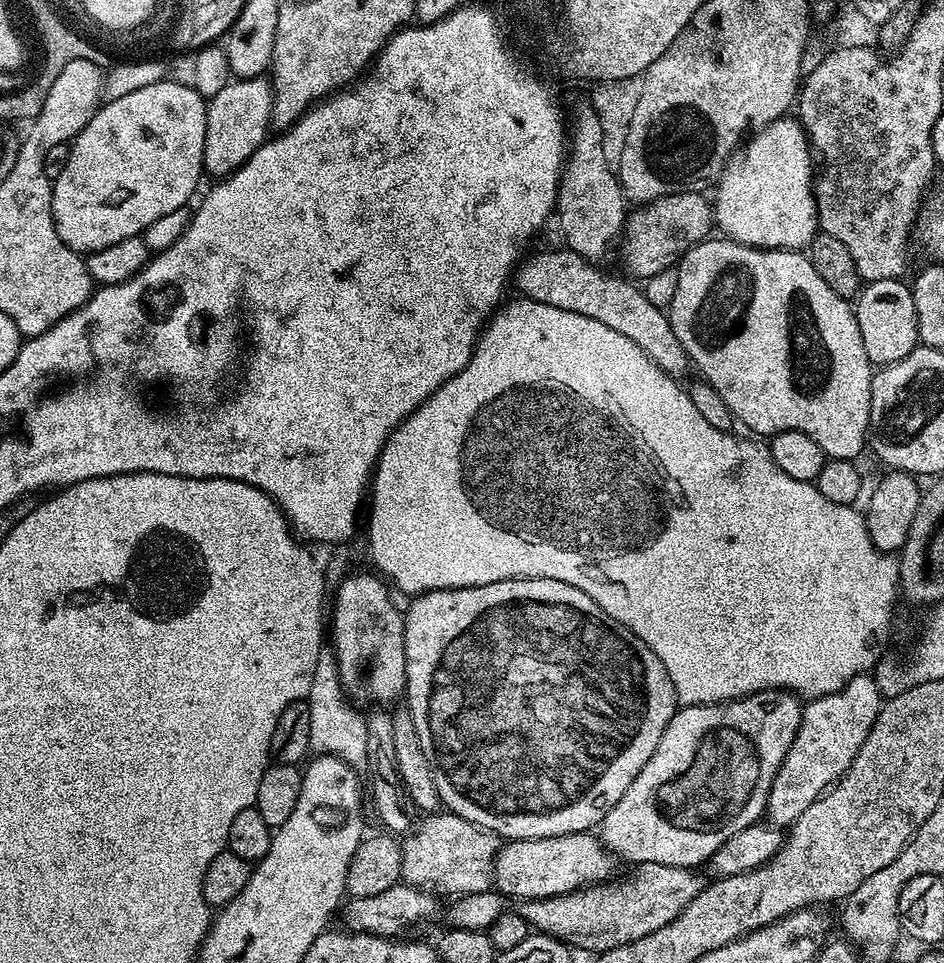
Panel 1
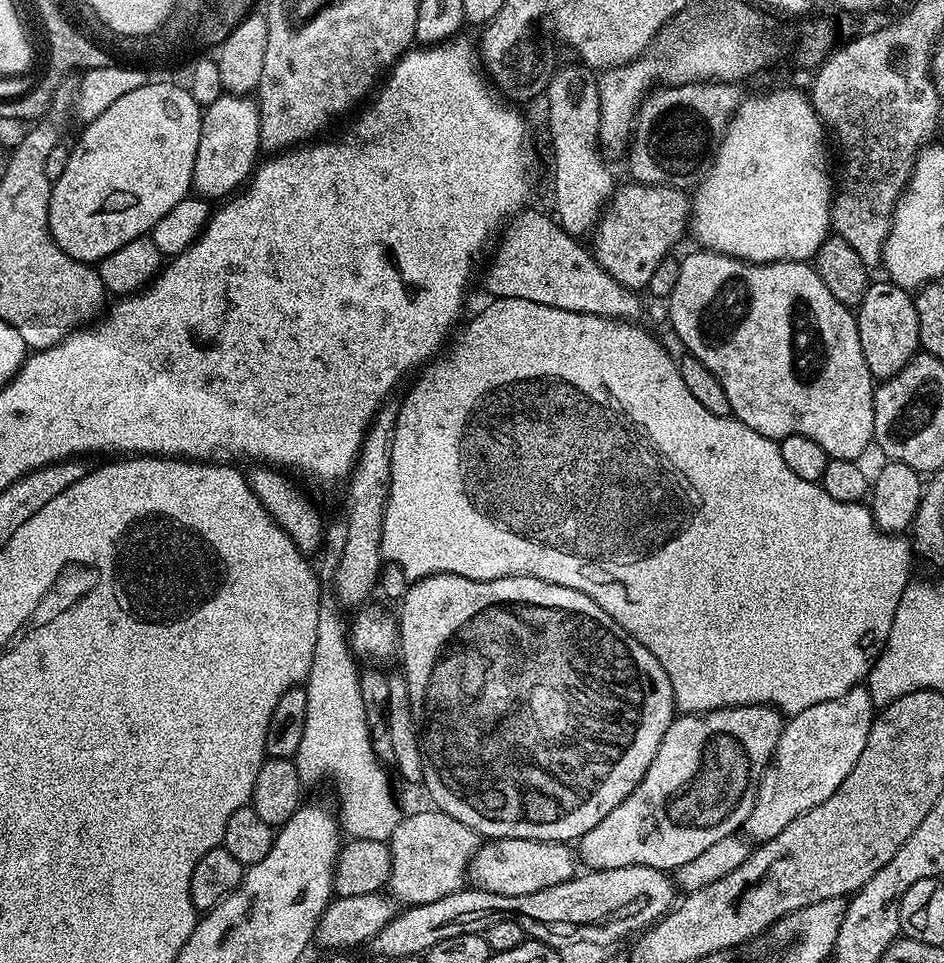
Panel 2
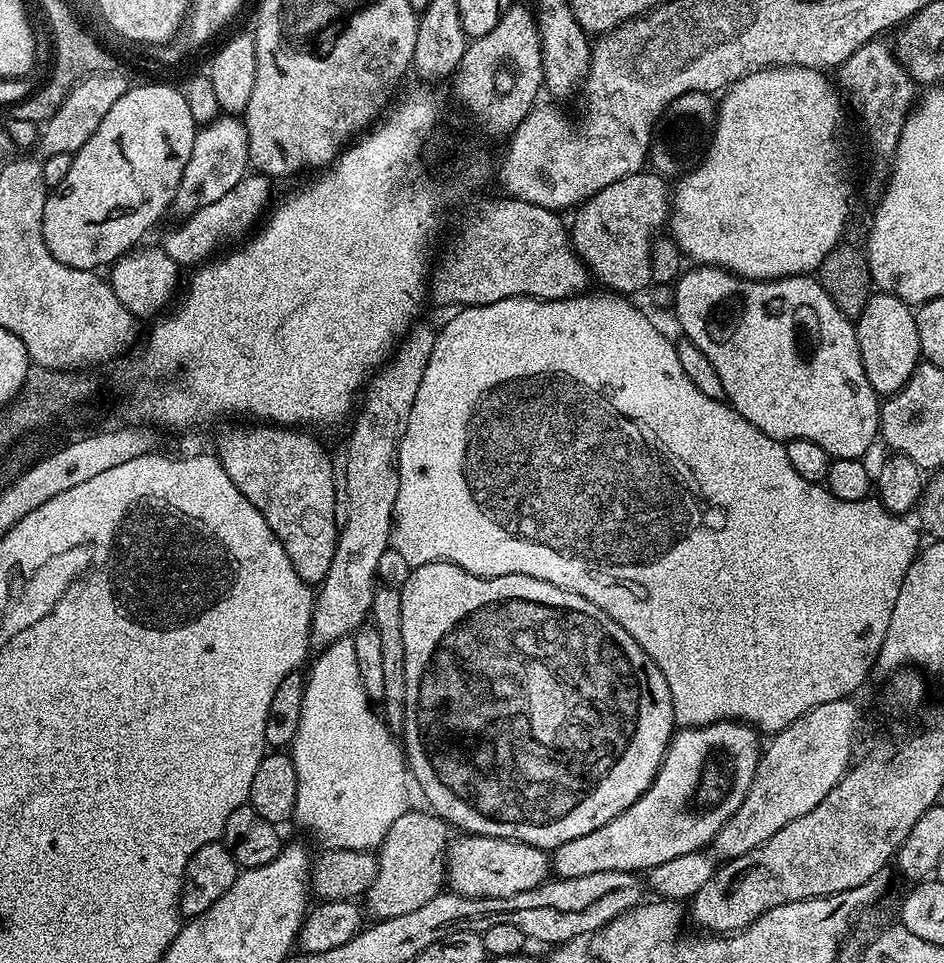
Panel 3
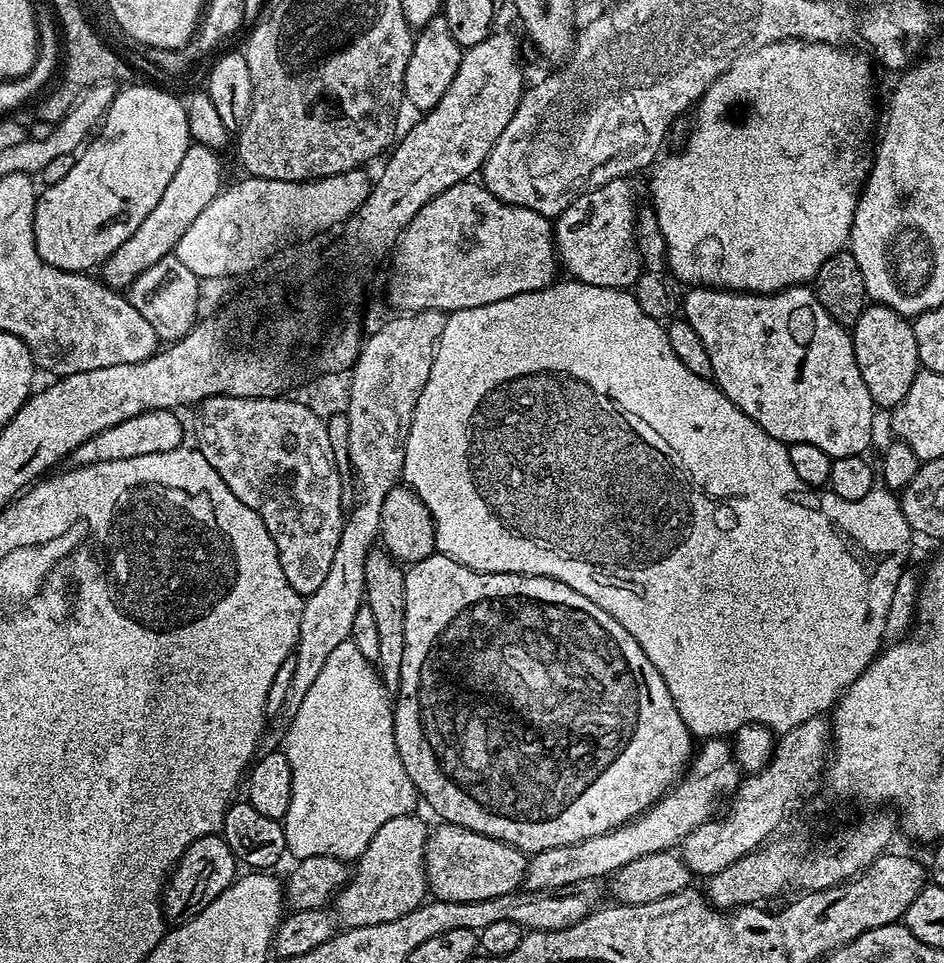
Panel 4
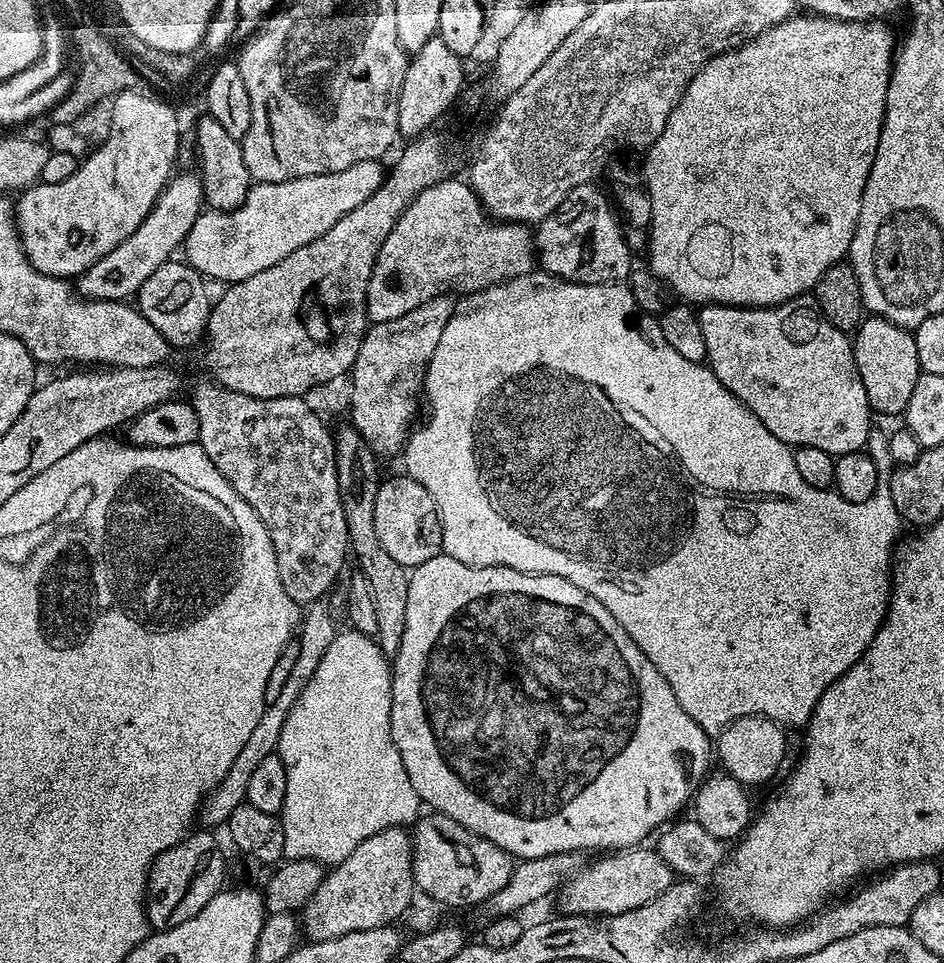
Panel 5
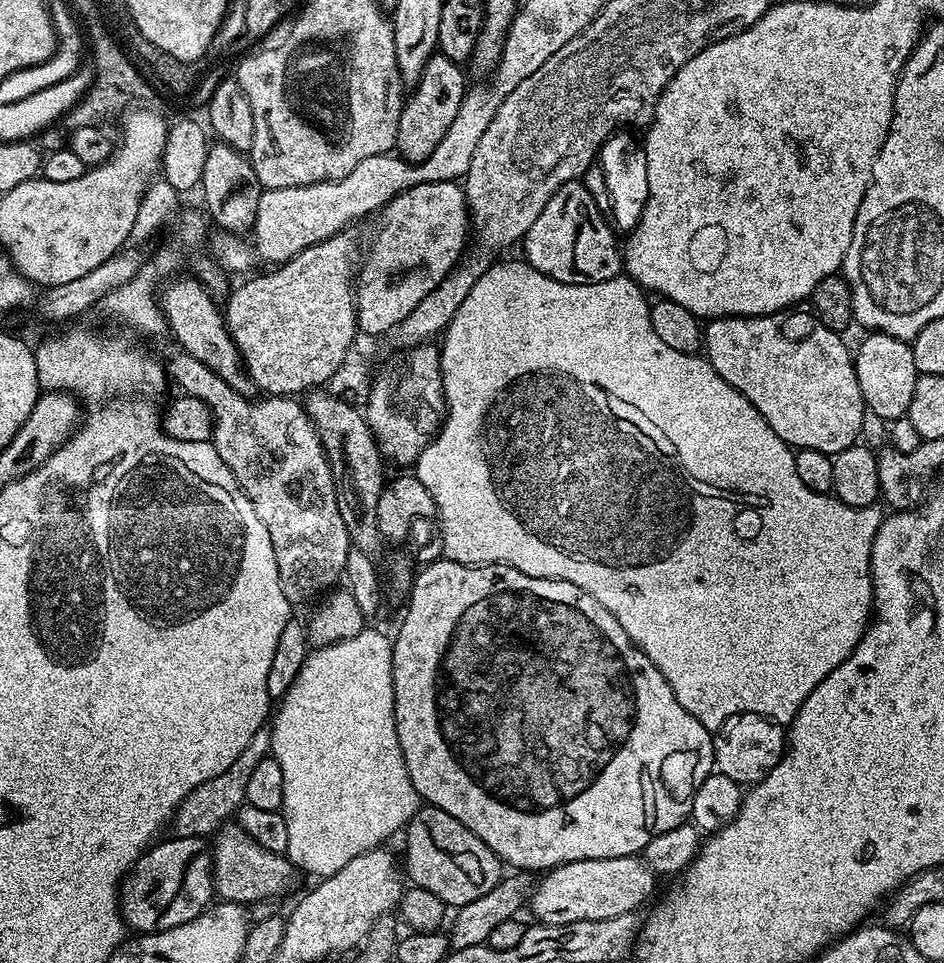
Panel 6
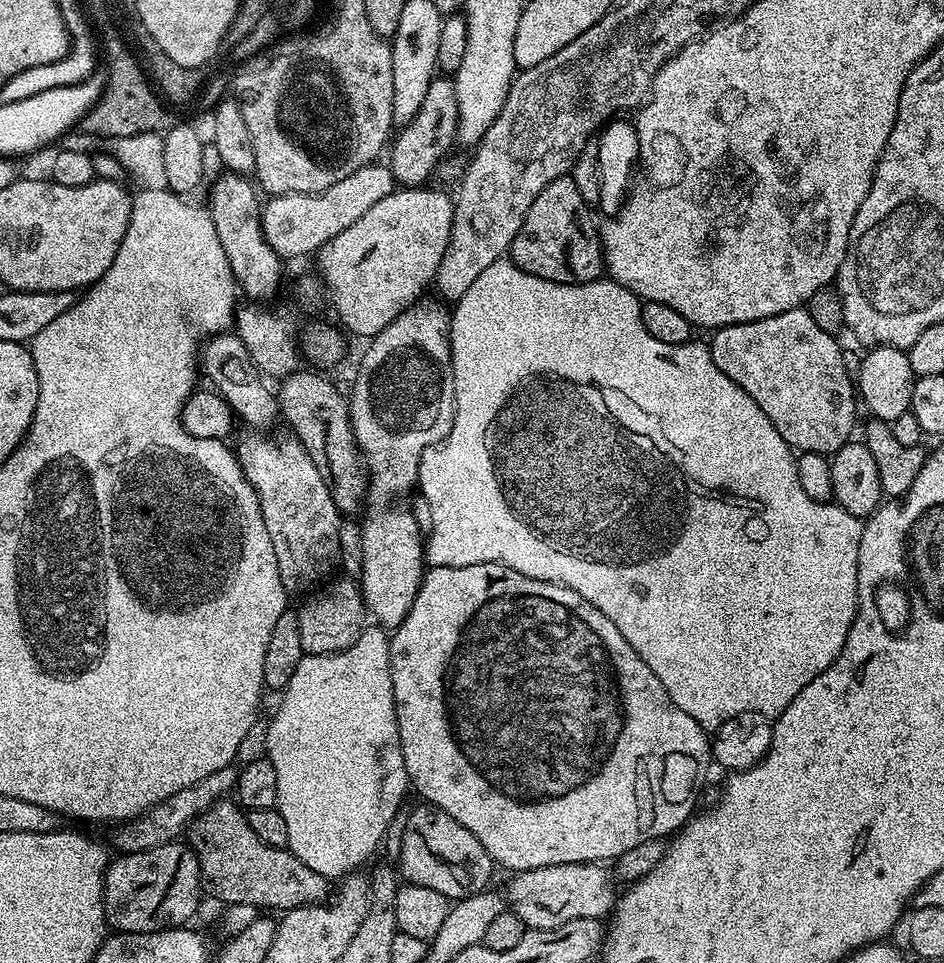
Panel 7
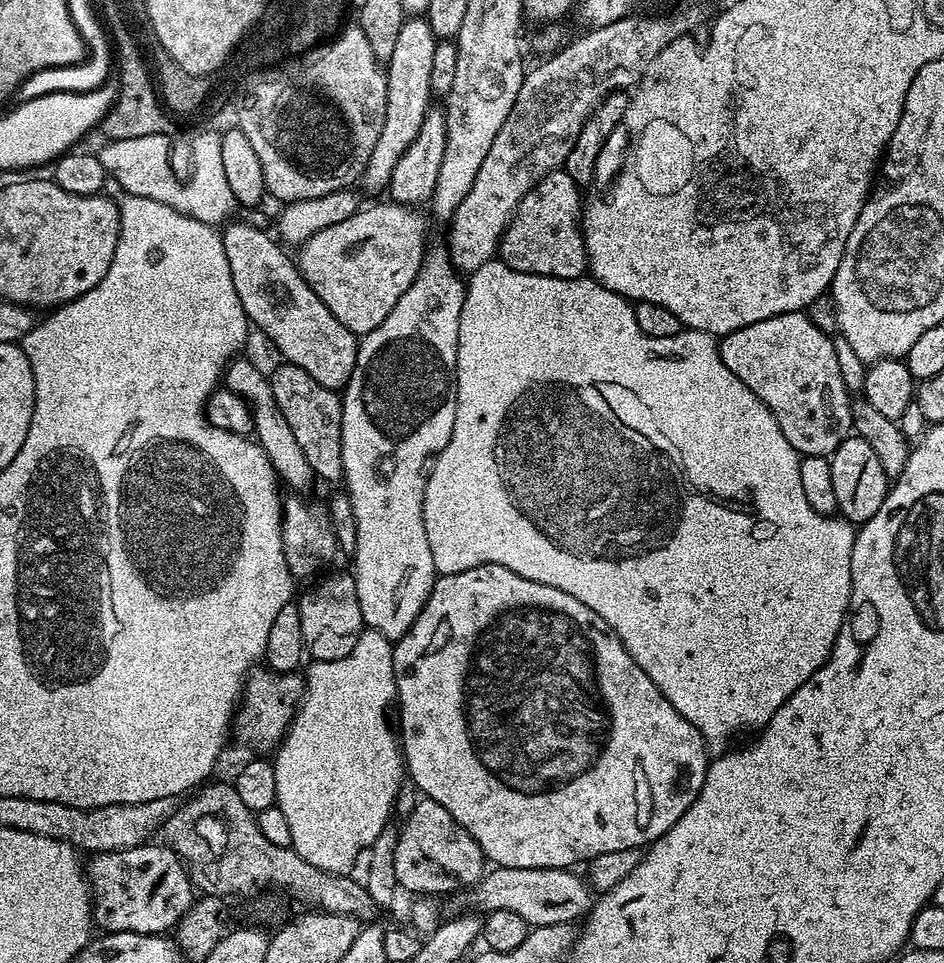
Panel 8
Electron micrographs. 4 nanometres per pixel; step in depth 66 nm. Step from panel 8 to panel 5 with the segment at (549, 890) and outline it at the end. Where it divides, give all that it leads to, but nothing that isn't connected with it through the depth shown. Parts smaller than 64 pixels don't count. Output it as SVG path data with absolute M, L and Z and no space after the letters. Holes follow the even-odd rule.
M637 846L635 848L622 848L613 851L602 860L596 860L592 865L581 867L576 875L571 876L566 883L558 889L560 896L561 913L569 916L613 916L622 914L626 910L638 910L638 906L646 906L646 902L654 902L658 894L662 894L674 882L674 874L666 862L656 853L655 847Z

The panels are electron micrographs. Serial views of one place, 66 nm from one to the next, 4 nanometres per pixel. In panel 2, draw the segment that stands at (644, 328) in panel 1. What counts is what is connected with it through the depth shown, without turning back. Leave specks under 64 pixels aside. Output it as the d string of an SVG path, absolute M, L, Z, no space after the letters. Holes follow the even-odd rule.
M525 210L515 217L511 225L513 228L509 227L499 237L500 245L484 276L484 288L489 297L501 300L522 298L526 302L538 302L558 310L635 321L640 312L640 300L636 297L639 295L633 289L622 286L622 282L614 282L614 278L602 270L591 251L585 245L583 248L577 237L554 222L551 215L548 216Z

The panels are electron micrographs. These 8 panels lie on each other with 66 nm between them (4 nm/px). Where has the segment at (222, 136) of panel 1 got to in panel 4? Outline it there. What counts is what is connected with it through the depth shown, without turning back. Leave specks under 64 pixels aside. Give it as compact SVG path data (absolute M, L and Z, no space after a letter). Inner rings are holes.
M195 142L189 143L186 155L182 158L178 170L174 170L174 178L170 178L170 183L162 194L162 199L150 214L146 214L142 226L110 254L103 264L99 265L98 276L104 281L108 288L117 290L127 290L131 288L134 278L142 274L142 270L150 270L154 262L162 262L162 258L173 255L178 241L182 239L182 234L186 234L186 229L194 223L194 218L198 218L198 213L225 187L224 164L220 161L221 153L214 148L207 148L205 144Z

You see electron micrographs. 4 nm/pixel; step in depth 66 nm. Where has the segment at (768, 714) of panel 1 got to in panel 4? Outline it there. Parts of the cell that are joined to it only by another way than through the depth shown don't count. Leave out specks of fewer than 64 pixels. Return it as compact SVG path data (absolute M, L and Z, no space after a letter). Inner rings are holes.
M708 738L701 744L704 745L695 749L684 775L659 802L629 824L570 846L554 846L550 850L531 853L523 887L530 892L554 892L578 886L584 880L599 881L600 876L611 877L617 869L626 866L626 862L634 862L634 858L675 849L686 834L713 819L716 800L722 799L724 792L735 793L742 771L733 756L733 745L727 739Z

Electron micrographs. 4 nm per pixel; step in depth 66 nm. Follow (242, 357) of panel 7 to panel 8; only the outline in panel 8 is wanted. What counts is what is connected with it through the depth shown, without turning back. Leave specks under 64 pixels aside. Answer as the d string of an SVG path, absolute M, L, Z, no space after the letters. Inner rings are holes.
M233 358L229 360L228 367L225 368L222 377L223 387L230 389L234 394L238 394L247 400L252 406L252 426L254 429L254 439L266 454L266 458L272 464L272 469L276 471L277 477L284 480L290 487L296 489L297 493L304 494L314 481L314 473L310 462L306 462L306 454L302 454L302 446L298 446L298 441L294 438L294 430L290 430L290 425L286 423L286 418L282 415L282 409L278 407L278 402L274 398L271 379L267 375L260 373L260 368L256 364L251 364L248 360Z

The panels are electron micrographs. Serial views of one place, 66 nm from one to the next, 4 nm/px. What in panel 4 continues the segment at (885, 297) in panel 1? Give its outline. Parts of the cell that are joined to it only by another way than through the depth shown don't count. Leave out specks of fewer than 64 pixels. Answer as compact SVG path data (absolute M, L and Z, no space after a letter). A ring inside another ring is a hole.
M869 303L858 322L851 325L850 335L854 358L858 362L858 370L862 370L862 382L866 382L866 390L870 390L873 405L885 410L898 407L910 390L910 382L914 382L916 373L921 371L912 320L881 304Z

